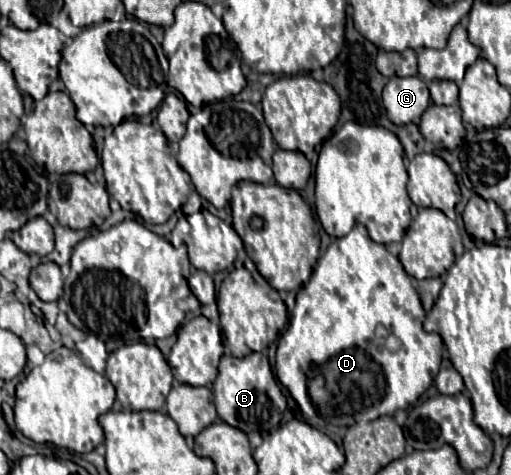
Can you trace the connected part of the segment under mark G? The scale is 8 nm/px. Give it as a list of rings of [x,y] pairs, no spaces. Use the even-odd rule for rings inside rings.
[[[395,76],[383,88],[383,104],[387,110],[387,118],[393,124],[403,126],[409,122],[417,122],[431,104],[431,98],[421,78]]]

